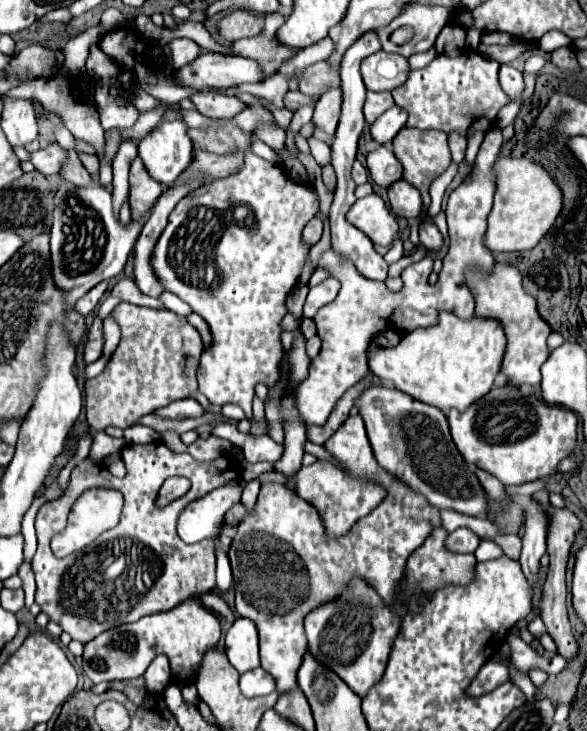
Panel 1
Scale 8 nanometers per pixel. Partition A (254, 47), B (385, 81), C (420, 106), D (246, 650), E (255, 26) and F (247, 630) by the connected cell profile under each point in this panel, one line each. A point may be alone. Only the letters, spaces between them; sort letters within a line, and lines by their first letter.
A
B
C
D F
E

